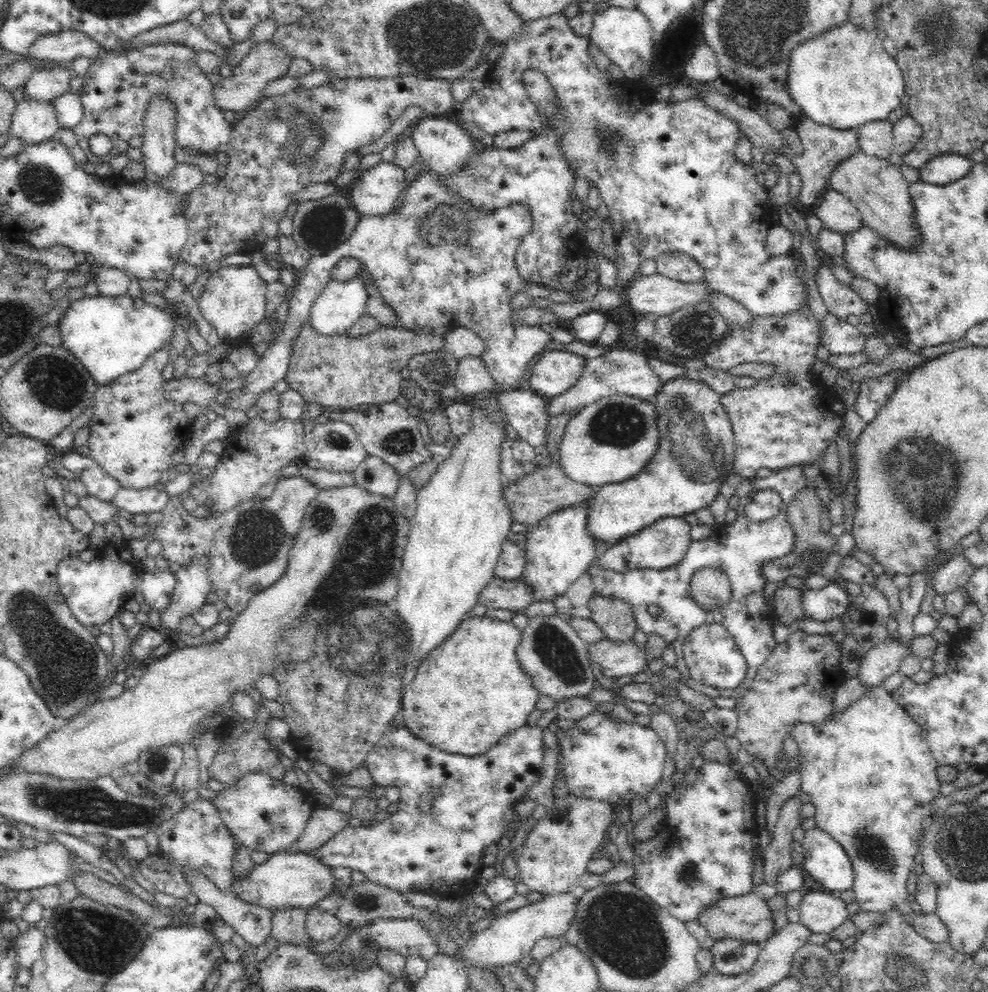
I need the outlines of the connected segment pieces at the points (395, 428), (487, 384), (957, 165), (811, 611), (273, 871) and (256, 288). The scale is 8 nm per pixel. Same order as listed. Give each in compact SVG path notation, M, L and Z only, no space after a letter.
M405 401L386 402L384 404L360 404L354 408L341 411L340 421L349 424L357 434L370 456L375 456L390 464L400 476L407 476L408 472L422 462L430 460L431 453L424 447L425 442L420 436L417 417L410 416Z
M465 357L459 361L453 385L456 386L459 396L492 393L498 389L479 357Z
M938 154L930 158L920 171L920 181L930 186L942 186L960 180L972 168L972 161L966 154Z
M832 580L820 589L808 589L801 600L804 617L816 622L841 618L850 610L850 599L844 582L840 580Z
M279 851L273 853L263 864L255 865L254 870L244 880L236 880L234 877L232 893L244 902L262 906L270 911L290 906L307 910L331 893L342 893L341 896L344 896L344 892L348 890L348 887L343 887L342 892L334 891L336 879L331 869L309 854Z
M224 265L211 272L197 300L202 316L210 323L223 342L239 343L246 332L265 321L267 283L251 265Z

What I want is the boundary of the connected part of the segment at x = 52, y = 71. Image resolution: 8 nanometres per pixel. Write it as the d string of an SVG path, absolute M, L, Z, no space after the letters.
M64 65L36 69L23 87L24 97L28 99L52 101L64 92L70 91L70 69Z

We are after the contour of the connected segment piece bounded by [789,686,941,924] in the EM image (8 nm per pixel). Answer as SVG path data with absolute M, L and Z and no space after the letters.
M872 686L872 688L867 689L862 698L853 702L846 710L842 710L838 714L831 714L829 718L822 720L820 724L796 723L792 727L789 736L794 738L799 747L798 758L800 765L798 771L800 771L801 780L799 790L801 793L811 796L810 802L816 807L816 814L814 816L816 826L824 830L824 833L834 838L844 848L845 853L853 865L855 878L851 890L855 893L855 901L861 906L861 909L868 912L883 913L885 910L898 909L902 913L902 917L909 924L914 912L908 902L909 894L906 890L906 883L909 876L914 874L914 857L921 847L921 838L924 834L922 821L933 815L931 806L933 805L934 799L940 795L939 788L941 785L937 777L937 770L940 764L931 753L928 739L926 739L926 733L917 722L914 722L914 719L904 710L904 707L892 698L891 691L886 690L882 686Z

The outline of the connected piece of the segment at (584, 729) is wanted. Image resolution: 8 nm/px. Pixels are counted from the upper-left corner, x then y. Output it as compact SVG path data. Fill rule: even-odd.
M599 711L579 718L569 729L566 728L560 749L569 792L580 798L595 798L610 804L619 803L622 800L632 802L639 796L646 798L660 782L664 760L666 760L664 741L649 725L640 726L635 721L625 722L617 718L610 720L606 713Z

